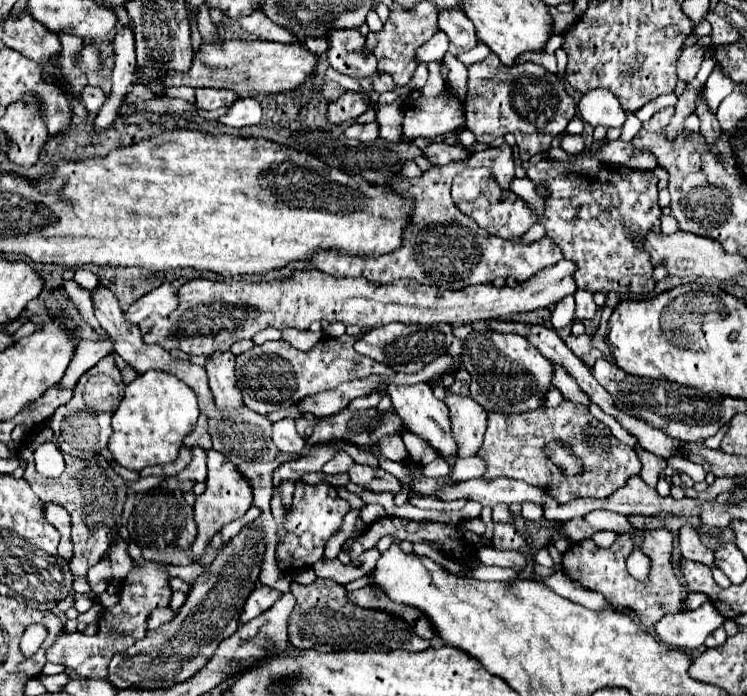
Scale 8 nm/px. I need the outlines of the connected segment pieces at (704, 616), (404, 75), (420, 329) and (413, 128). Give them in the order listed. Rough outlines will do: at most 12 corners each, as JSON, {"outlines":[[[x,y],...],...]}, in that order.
{"outlines":[[[703,604],[661,618],[653,630],[671,648],[695,650],[725,618]],[[431,2],[395,4],[385,28],[369,32],[379,72],[407,86],[415,50],[437,28]],[[385,324],[355,350],[411,374],[447,352],[451,324]],[[441,62],[409,96],[403,132],[437,138],[463,130],[461,100],[449,92]]]}

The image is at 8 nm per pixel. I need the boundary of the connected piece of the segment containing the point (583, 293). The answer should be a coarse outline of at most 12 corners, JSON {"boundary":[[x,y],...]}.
{"boundary":[[577,290],[577,312],[581,322],[593,320],[597,306],[593,294]]}

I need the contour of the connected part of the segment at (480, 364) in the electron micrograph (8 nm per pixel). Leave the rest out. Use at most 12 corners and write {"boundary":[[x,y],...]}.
{"boundary":[[519,334],[463,342],[471,398],[487,412],[545,406],[555,368]]}

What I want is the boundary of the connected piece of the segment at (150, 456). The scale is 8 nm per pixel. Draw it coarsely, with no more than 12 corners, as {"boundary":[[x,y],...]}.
{"boundary":[[149,370],[113,414],[109,450],[143,470],[177,458],[195,392]]}

